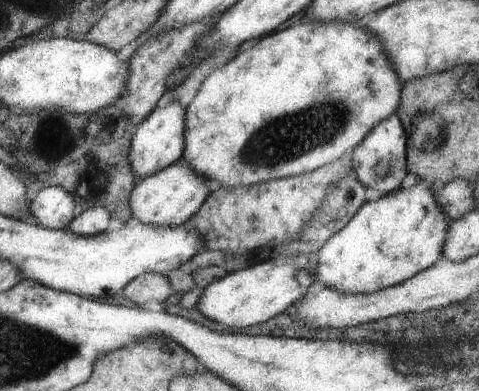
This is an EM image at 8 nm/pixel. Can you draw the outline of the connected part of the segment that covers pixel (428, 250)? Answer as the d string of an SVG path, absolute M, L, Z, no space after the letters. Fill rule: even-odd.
M418 179L411 188L396 191L396 194L384 193L374 202L364 202L341 230L315 248L314 282L344 293L372 293L401 284L437 262L452 220L444 215L438 205L433 193L435 189Z

